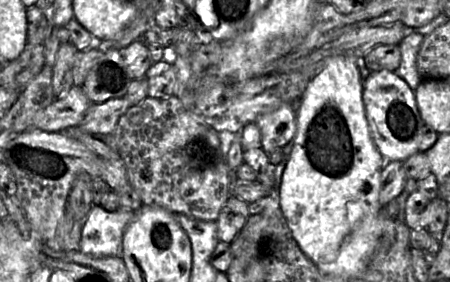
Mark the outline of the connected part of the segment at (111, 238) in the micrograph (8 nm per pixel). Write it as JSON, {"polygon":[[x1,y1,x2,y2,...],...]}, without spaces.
{"polygon":[[93,206,84,224,79,251,94,257,122,256,123,237,136,212,120,208,108,212,100,206]]}

